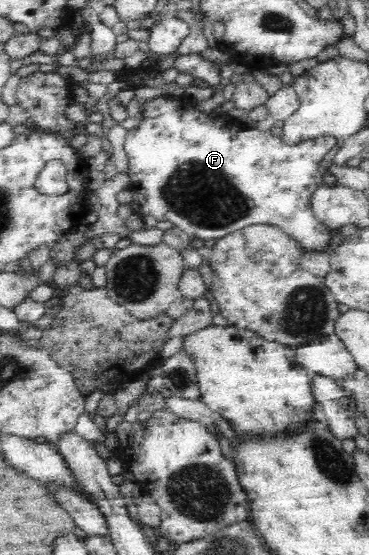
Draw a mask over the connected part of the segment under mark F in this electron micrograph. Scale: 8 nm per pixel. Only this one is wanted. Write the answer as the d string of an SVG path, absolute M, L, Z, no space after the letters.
M163 95L155 97L154 99L143 102L142 116L139 125L129 130L124 143L124 150L128 157L128 175L131 177L132 185L129 189L132 193L131 207L134 213L143 214L144 216L152 215L157 221L169 221L175 227L182 229L189 234L192 239L205 239L212 243L234 231L239 231L245 226L251 225L268 225L279 227L285 235L288 235L299 244L299 247L304 252L328 252L329 245L331 245L331 231L326 225L323 225L313 213L310 202L312 191L316 187L323 184L323 173L320 170L320 163L323 157L333 149L336 145L336 139L331 136L321 136L315 139L306 139L301 143L289 145L285 143L280 136L271 134L271 130L260 131L257 128L242 127L235 130L235 119L228 115L212 115L195 111L193 105L185 105L181 103L181 97L173 98L172 96Z

